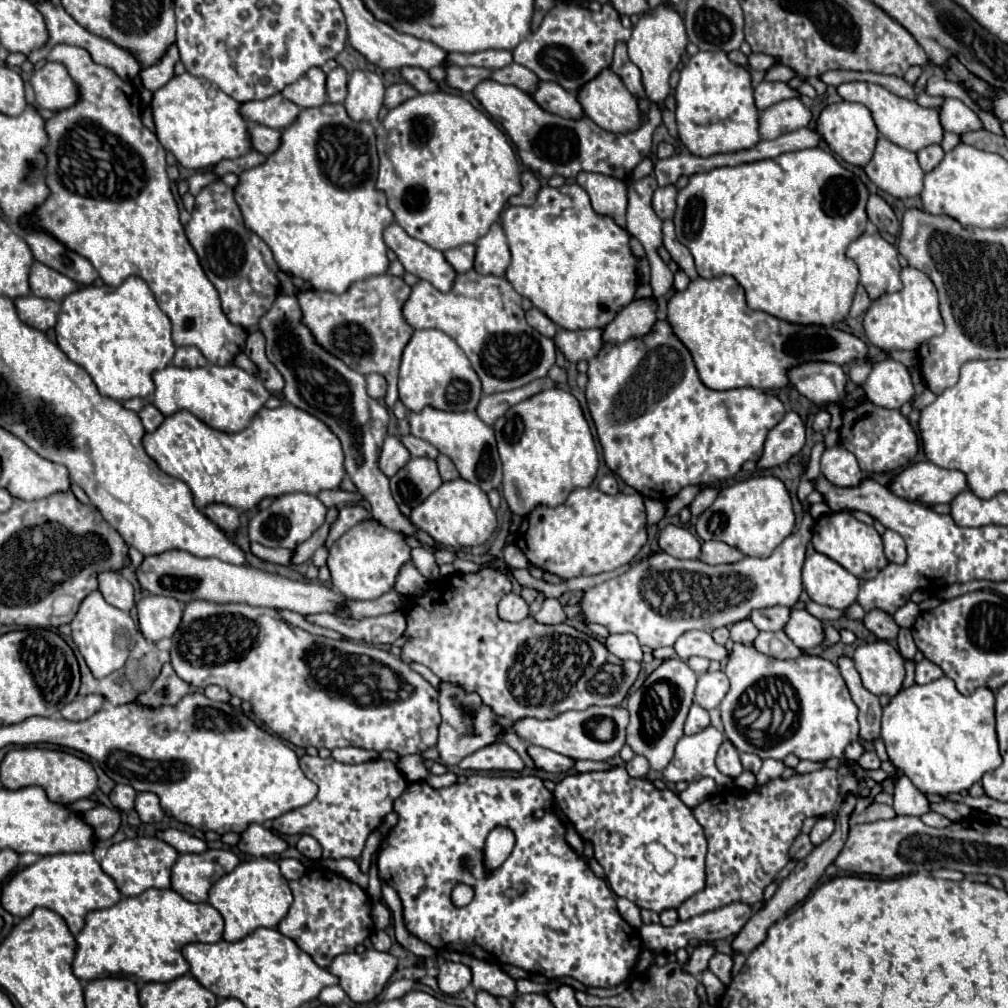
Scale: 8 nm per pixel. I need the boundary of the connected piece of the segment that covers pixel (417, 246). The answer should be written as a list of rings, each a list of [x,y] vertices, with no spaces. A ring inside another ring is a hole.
[[[398,223],[386,227],[384,243],[398,255],[400,263],[408,273],[418,275],[424,281],[430,281],[442,293],[448,293],[452,289],[456,271],[444,259],[442,251],[432,249],[428,243],[410,237]]]

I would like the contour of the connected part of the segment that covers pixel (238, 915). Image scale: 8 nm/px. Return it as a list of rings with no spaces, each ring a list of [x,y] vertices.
[[[252,859],[242,861],[234,871],[220,877],[210,889],[208,903],[224,917],[224,939],[240,941],[258,927],[278,927],[278,923],[286,917],[288,907],[292,905],[292,893],[288,881],[280,875],[276,861]]]

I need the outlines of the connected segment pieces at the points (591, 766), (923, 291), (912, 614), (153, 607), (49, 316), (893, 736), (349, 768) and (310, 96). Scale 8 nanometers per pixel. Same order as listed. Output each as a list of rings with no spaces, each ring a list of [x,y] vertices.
[[[576,760],[574,766],[578,772],[592,772],[592,771],[606,771],[612,769],[614,766],[605,762],[597,762],[590,760]]]
[[[914,267],[900,273],[902,291],[876,299],[864,315],[864,331],[868,341],[884,351],[916,351],[924,341],[944,333],[944,321],[938,309],[938,293],[928,275]]]
[[[908,601],[904,607],[900,607],[900,609],[894,613],[894,621],[896,621],[900,627],[910,629],[910,627],[914,625],[914,621],[916,621],[918,615],[920,615],[918,605],[912,603],[912,601]]]
[[[148,595],[138,601],[138,621],[140,631],[148,641],[160,641],[164,637],[172,637],[180,625],[184,605],[176,603],[172,597],[164,595]]]
[[[34,295],[18,297],[14,299],[14,305],[18,309],[18,315],[24,323],[28,323],[34,329],[48,331],[56,325],[56,315],[60,311],[60,303],[52,299],[42,299]]]
[[[940,677],[926,685],[912,685],[892,697],[882,715],[882,739],[894,767],[906,773],[922,793],[960,793],[968,791],[990,769],[1000,767],[1002,757],[998,751],[996,719],[994,719],[994,693],[986,687],[976,689],[972,695],[962,695],[950,677]]]
[[[304,755],[300,759],[300,767],[304,771],[304,775],[314,781],[318,785],[318,795],[304,807],[292,809],[288,813],[284,813],[282,817],[278,817],[274,821],[274,829],[282,835],[312,835],[320,845],[322,845],[322,857],[324,859],[358,859],[362,855],[364,843],[368,839],[368,835],[382,823],[382,819],[392,811],[394,801],[406,791],[406,777],[398,771],[398,767],[392,761],[384,761],[384,759],[376,759],[376,761],[366,761],[360,765],[344,765],[338,763],[336,759],[328,757],[310,757]]]
[[[312,67],[306,75],[302,75],[296,83],[288,85],[282,95],[296,103],[298,107],[318,107],[324,105],[326,99],[326,75],[320,67]]]

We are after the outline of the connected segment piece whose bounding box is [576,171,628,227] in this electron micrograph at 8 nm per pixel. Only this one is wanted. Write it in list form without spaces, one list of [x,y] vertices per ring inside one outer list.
[[[582,171],[576,177],[576,181],[590,195],[590,201],[592,201],[592,207],[596,213],[614,217],[620,227],[626,225],[624,211],[626,211],[626,203],[628,203],[628,197],[626,197],[628,189],[626,189],[624,181],[612,179],[608,175],[600,175],[600,173],[586,173],[586,171]]]

